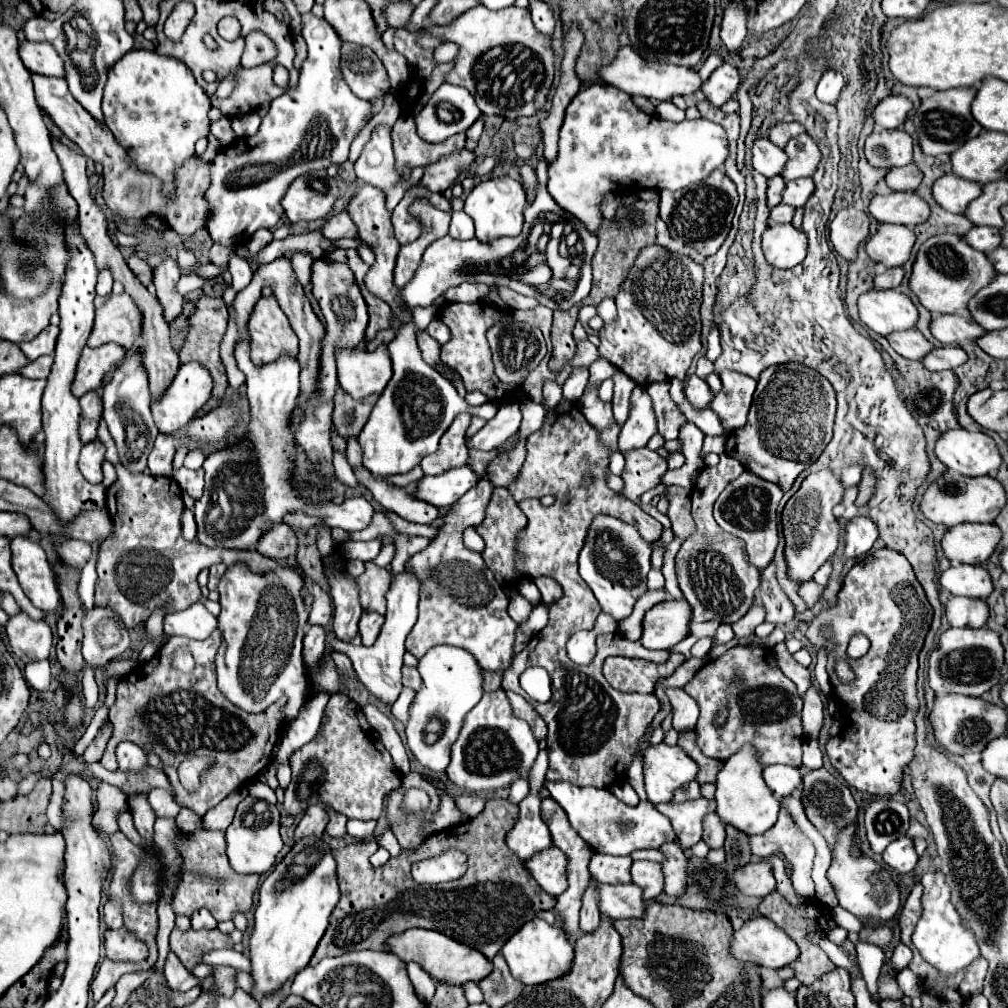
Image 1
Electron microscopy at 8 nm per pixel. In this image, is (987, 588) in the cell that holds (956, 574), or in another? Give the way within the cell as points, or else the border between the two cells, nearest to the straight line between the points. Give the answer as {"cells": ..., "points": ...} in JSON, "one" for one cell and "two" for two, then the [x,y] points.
{"cells":"one","points":[[965,583]]}

